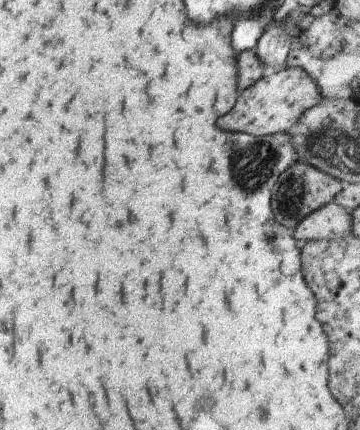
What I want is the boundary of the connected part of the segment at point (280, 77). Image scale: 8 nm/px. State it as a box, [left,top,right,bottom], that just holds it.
[217,49,324,137]

